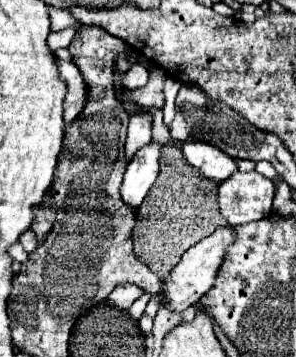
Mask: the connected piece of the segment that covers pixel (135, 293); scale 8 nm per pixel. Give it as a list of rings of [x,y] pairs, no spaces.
[[[118,285],[110,295],[108,301],[116,307],[116,309],[130,309],[132,303],[142,295],[142,289],[136,285]]]

